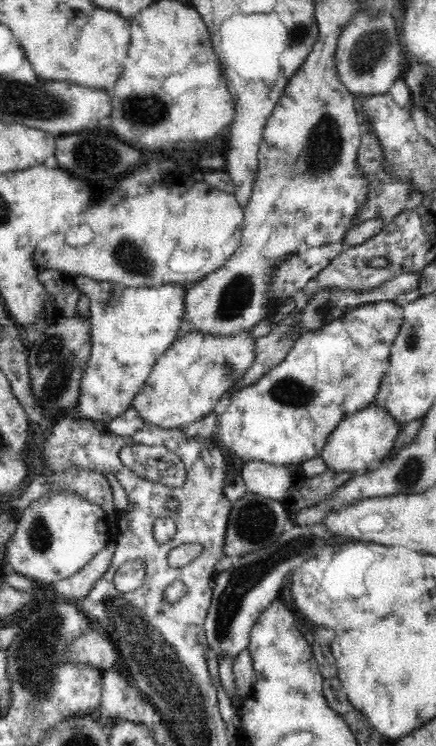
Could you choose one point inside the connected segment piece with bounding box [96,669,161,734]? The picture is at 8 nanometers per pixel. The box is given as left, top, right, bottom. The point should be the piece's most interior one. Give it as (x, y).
(119, 699)

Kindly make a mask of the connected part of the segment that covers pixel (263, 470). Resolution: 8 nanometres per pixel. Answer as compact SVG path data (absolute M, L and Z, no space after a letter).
M243 462L242 478L247 486L247 493L269 497L283 503L288 490L293 484L288 466L269 465L264 462Z

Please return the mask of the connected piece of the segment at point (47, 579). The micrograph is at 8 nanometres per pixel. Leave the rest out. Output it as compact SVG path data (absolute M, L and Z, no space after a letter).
M56 491L42 496L26 511L14 515L16 530L6 542L5 563L10 563L16 573L43 587L50 587L80 572L109 542L110 518L102 508L76 493Z

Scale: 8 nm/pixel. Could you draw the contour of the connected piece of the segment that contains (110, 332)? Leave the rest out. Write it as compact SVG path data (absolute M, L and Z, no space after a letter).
M88 277L73 279L89 298L92 345L89 362L79 384L77 405L67 412L67 417L109 424L132 407L158 357L183 333L186 286L130 287Z

